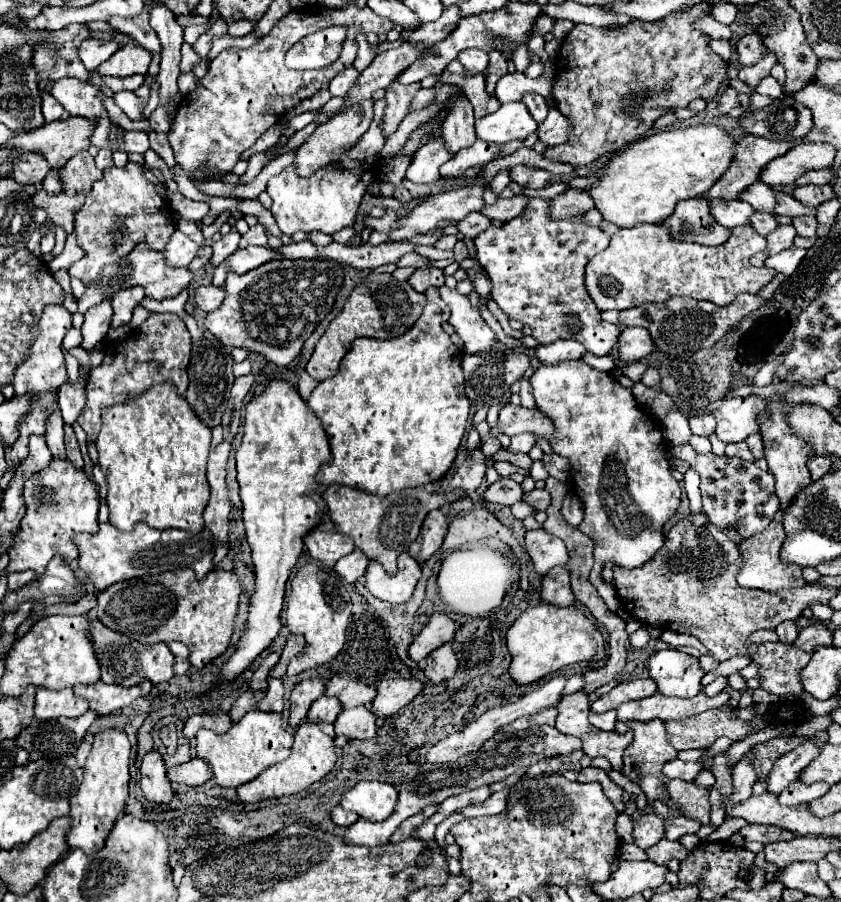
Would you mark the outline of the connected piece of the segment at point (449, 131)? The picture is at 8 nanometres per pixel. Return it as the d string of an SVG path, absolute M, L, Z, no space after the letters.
M454 92L450 96L450 108L448 116L442 124L442 134L448 140L448 148L452 146L454 154L460 148L466 148L476 140L474 134L474 114L472 114L472 104L466 100L464 94Z

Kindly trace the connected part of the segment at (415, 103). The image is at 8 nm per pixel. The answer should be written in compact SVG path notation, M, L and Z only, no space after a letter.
M420 88L418 94L414 96L414 100L410 102L410 112L426 108L432 102L434 102L434 88Z

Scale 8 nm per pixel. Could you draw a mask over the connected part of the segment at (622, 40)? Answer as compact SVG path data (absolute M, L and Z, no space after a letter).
M696 4L688 12L666 16L660 22L630 20L626 26L616 28L576 24L560 46L554 84L556 108L568 116L574 132L566 144L546 148L544 156L568 164L590 164L608 152L618 152L624 146L640 140L652 130L654 120L666 112L674 108L686 108L696 98L704 98L706 102L714 100L722 82L726 80L728 62L712 52L710 36L694 28L696 20L710 14L710 4Z

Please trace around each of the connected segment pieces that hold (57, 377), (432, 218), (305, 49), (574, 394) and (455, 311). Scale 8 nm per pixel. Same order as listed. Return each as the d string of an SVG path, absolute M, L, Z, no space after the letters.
M50 304L44 308L40 320L38 320L38 334L36 334L36 340L34 344L30 346L30 356L26 362L22 362L18 368L16 368L16 374L14 374L14 396L30 396L30 410L28 414L22 416L20 424L18 424L18 440L14 442L12 448L6 450L6 462L12 464L12 462L22 462L22 458L28 454L28 436L30 434L44 434L44 422L52 410L52 404L54 404L54 398L50 396L50 390L54 388L60 388L64 382L66 382L66 366L64 366L64 352L62 352L62 338L66 334L66 330L72 326L72 314L60 306L60 304Z
M464 186L450 192L430 196L424 204L416 206L406 218L400 218L400 226L388 232L390 242L408 240L430 232L440 220L462 220L470 212L478 212L484 206L482 200L484 186Z
M326 28L306 36L296 42L292 50L286 54L286 66L294 70L306 68L322 68L330 64L340 54L340 44L344 42L344 28Z
M564 360L564 362L560 362L560 364L540 364L540 366L536 368L536 372L532 374L530 382L532 382L532 388L534 388L536 408L538 408L540 412L544 412L546 416L550 416L552 422L556 424L556 436L552 436L550 446L552 446L552 450L554 450L556 454L562 454L562 456L566 456L566 458L570 460L570 466L572 466L572 468L570 468L570 470L572 470L572 482L574 482L574 494L578 494L580 500L584 502L584 520L582 520L582 524L580 524L578 528L580 528L584 534L588 534L588 536L596 542L596 546L594 546L594 568L592 568L592 572L590 572L590 582L598 588L598 586L604 582L602 576L600 576L604 562L612 562L612 564L618 564L618 566L624 566L624 568L636 568L636 566L648 562L648 560L658 552L658 548L660 548L662 542L664 542L664 538L662 538L662 536L664 536L664 534L662 534L662 526L664 526L666 520L676 512L676 508L678 508L678 504L680 504L680 494L682 494L682 490L680 490L678 482L674 480L674 476L670 474L668 460L666 460L666 456L664 456L664 446L662 446L662 432L660 432L660 428L654 424L654 420L650 422L650 416L648 416L648 414L642 412L642 408L640 408L638 402L634 400L630 388L624 388L624 386L622 386L618 380L614 380L610 374L598 372L598 370L590 368L584 360Z
M446 286L440 288L440 296L452 310L452 316L448 322L462 338L464 350L468 354L490 352L498 344L494 330L484 322L480 312L468 302L466 296L462 296L456 290L448 290Z

